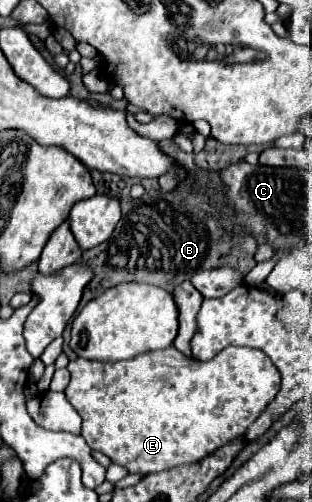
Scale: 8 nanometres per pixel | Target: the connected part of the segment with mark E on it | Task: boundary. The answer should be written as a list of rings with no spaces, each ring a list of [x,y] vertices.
[[[175,346],[155,350],[155,352],[143,352],[143,356],[135,356],[135,360],[119,360],[119,364],[103,364],[103,362],[91,362],[91,360],[77,358],[77,360],[69,362],[69,372],[71,372],[71,382],[65,388],[65,396],[67,396],[67,402],[77,410],[77,414],[83,420],[81,436],[87,440],[91,450],[103,452],[115,464],[125,466],[129,470],[129,474],[135,474],[135,472],[153,474],[153,472],[165,472],[165,470],[177,468],[181,464],[195,464],[195,460],[203,460],[203,456],[209,456],[211,452],[215,452],[215,448],[221,448],[223,444],[229,444],[231,440],[237,440],[239,436],[245,436],[247,428],[267,410],[267,404],[271,404],[271,400],[277,396],[279,386],[281,386],[279,370],[275,368],[275,364],[271,364],[267,354],[263,354],[259,350],[253,350],[253,348],[239,348],[239,346],[225,348],[223,352],[219,352],[217,356],[213,356],[207,362],[193,360],[193,358],[181,354]]]

